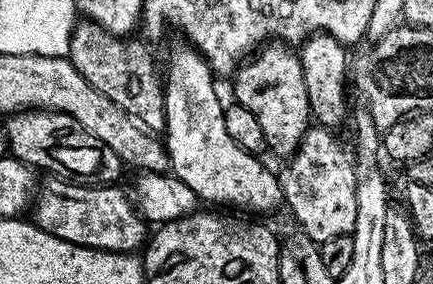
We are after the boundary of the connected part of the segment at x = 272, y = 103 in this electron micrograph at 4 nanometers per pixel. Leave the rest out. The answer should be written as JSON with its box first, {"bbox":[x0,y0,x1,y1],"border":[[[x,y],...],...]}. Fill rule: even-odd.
{"bbox":[232,42,311,158],"border":[[[273,42],[262,47],[252,59],[236,69],[237,81],[233,84],[232,99],[247,106],[247,110],[259,118],[266,149],[288,158],[297,151],[305,131],[311,126],[307,82],[303,82],[300,55],[284,43]]]}

